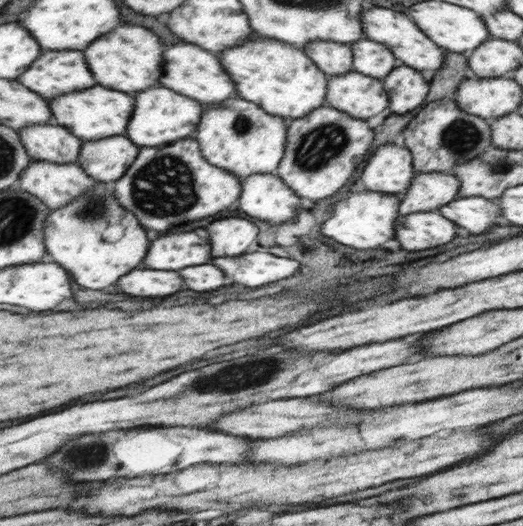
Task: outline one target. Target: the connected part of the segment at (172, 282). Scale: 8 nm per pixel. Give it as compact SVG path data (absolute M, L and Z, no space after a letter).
M140 270L122 276L122 284L118 284L126 294L130 296L170 296L182 290L184 280L178 272L166 272L166 270Z

